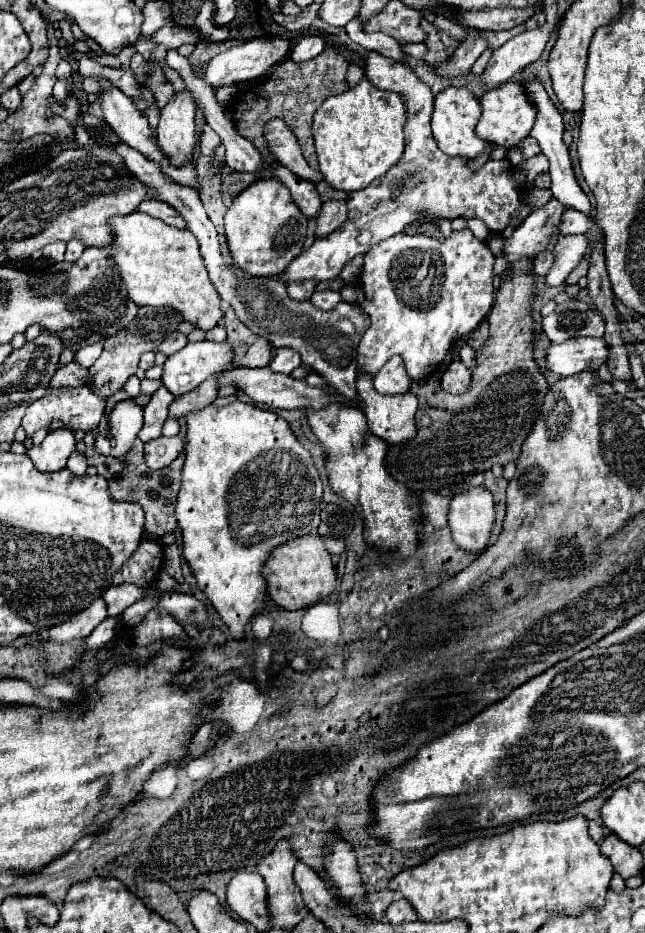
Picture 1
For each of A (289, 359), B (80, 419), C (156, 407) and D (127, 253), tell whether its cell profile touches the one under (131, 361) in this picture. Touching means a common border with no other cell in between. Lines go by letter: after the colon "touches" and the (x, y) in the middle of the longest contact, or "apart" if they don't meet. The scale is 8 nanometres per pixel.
A: apart
B: touches (95, 392)
C: apart
D: touches (164, 307)

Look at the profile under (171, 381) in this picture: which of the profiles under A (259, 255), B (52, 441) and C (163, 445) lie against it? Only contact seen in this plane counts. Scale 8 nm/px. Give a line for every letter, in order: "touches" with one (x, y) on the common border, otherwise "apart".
A: apart
B: apart
C: apart

